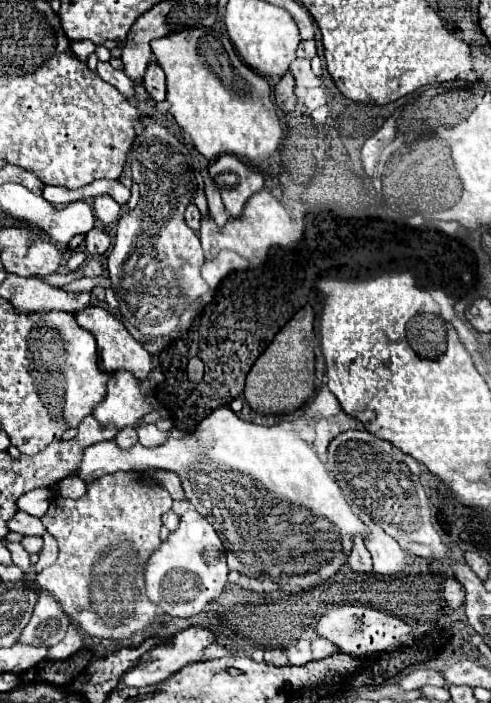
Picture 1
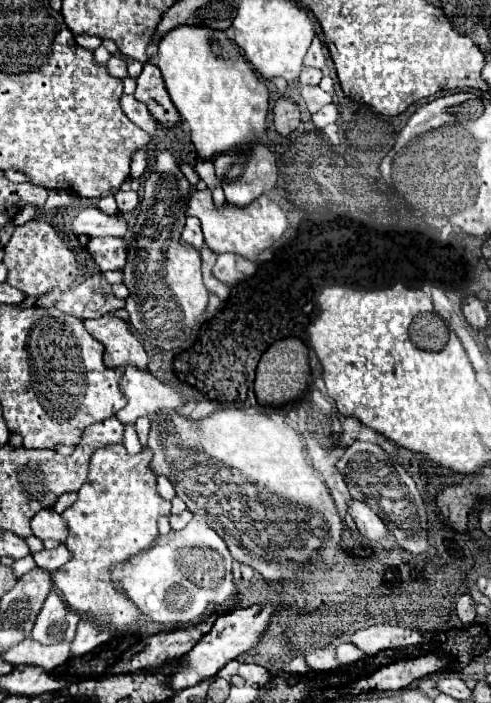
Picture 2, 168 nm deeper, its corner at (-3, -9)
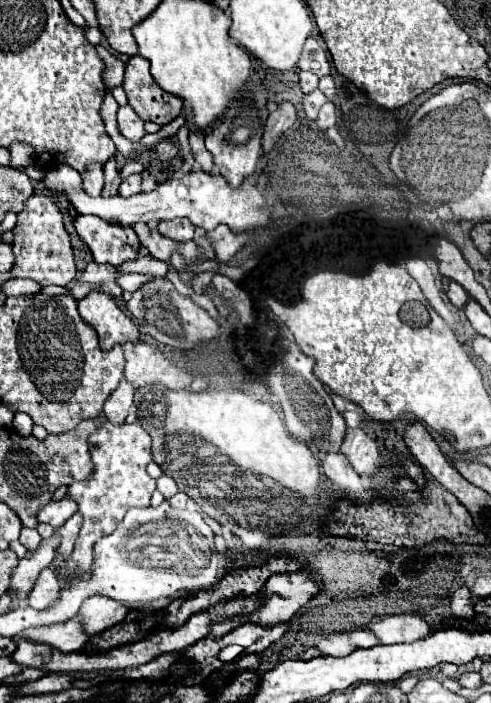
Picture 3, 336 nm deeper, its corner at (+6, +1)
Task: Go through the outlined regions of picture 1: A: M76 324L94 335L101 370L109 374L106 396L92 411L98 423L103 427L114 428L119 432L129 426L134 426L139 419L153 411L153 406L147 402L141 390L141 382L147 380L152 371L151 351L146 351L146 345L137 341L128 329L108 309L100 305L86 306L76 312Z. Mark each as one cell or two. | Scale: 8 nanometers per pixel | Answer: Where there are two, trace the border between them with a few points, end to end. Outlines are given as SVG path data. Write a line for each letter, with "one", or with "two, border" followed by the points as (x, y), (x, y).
A: two, border (110, 375), (116, 370), (127, 370), (141, 381)

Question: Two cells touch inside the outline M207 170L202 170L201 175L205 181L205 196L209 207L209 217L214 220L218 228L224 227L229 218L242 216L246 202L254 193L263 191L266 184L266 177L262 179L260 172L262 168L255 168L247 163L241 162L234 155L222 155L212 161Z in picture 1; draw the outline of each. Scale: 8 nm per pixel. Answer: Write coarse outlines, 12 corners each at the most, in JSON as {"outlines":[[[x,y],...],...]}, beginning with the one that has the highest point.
{"outlines":[[[222,155],[207,173],[229,218],[265,188],[263,169]],[[206,169],[201,171],[206,186],[209,217],[218,228],[224,227],[229,215],[220,191],[214,187]]]}

